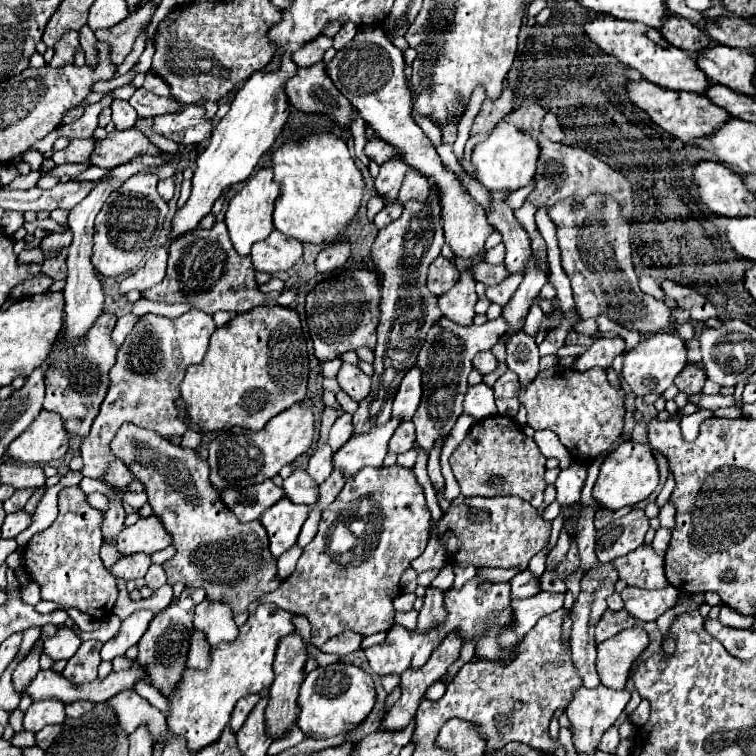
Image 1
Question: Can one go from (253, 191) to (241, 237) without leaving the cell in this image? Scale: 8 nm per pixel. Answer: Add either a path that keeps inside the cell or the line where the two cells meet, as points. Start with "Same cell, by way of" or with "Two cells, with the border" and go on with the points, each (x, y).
Same cell, by way of (253, 215)

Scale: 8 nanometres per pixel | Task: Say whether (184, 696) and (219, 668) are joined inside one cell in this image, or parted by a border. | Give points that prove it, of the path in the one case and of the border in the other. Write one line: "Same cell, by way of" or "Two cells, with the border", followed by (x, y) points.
Same cell, by way of (200, 680)

